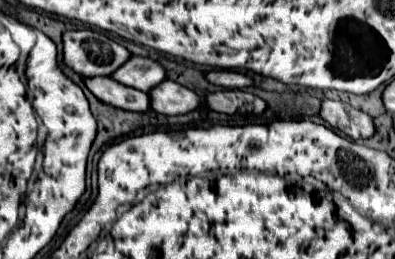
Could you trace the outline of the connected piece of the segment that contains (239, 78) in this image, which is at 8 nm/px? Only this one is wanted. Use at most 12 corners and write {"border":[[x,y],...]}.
{"border":[[212,70],[206,78],[224,88],[248,88],[254,80],[234,70]]}

